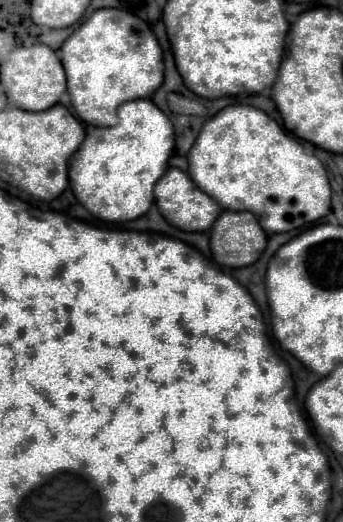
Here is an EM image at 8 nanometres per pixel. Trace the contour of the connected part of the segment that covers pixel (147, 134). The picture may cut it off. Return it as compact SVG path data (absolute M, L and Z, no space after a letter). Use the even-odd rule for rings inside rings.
M134 99L118 107L118 125L114 127L88 127L88 135L80 149L70 159L70 185L76 199L98 219L110 223L132 221L144 215L154 199L154 185L168 169L168 159L174 149L174 129L170 119L150 101Z

